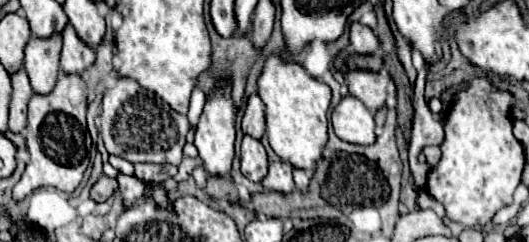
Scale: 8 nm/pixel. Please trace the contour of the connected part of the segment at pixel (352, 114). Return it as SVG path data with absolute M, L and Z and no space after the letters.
M343 96L331 114L335 134L351 144L375 142L375 122L367 106L355 96Z

